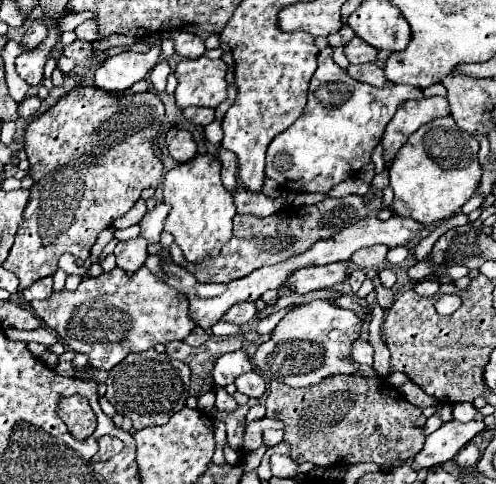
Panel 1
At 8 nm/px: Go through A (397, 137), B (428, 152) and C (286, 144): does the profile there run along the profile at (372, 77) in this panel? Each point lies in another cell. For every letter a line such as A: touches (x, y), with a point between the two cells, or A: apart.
A: apart
B: apart
C: touches (362, 82)

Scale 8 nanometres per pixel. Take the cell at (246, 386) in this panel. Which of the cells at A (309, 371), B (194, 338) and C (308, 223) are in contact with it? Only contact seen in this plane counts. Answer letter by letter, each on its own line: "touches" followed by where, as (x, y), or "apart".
A: touches (260, 374)
B: apart
C: apart

